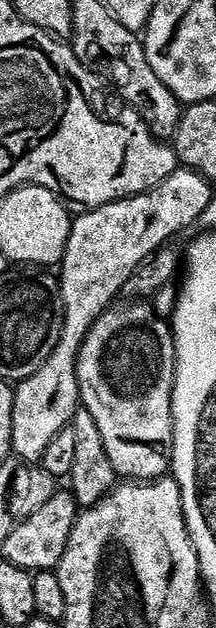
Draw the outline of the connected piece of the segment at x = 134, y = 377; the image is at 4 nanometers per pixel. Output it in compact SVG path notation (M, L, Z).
M127 303L124 309L112 307L95 321L94 327L89 331L85 343L79 349L79 362L77 363L77 379L79 380L79 400L82 408L93 415L97 423L97 431L101 431L101 439L105 439L105 451L113 463L116 474L120 478L130 479L135 483L154 483L161 477L171 473L171 456L173 455L173 415L171 414L171 396L175 386L175 335L171 332L170 324L155 314L151 307L143 303Z

